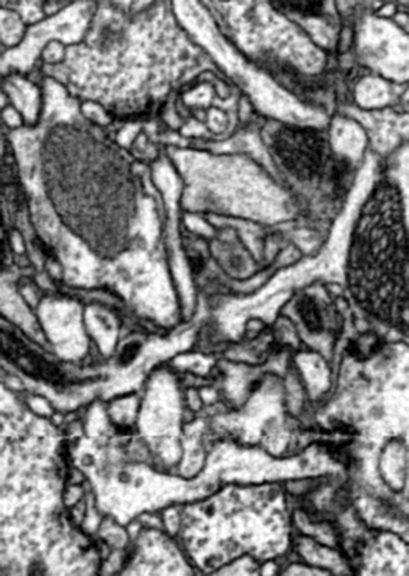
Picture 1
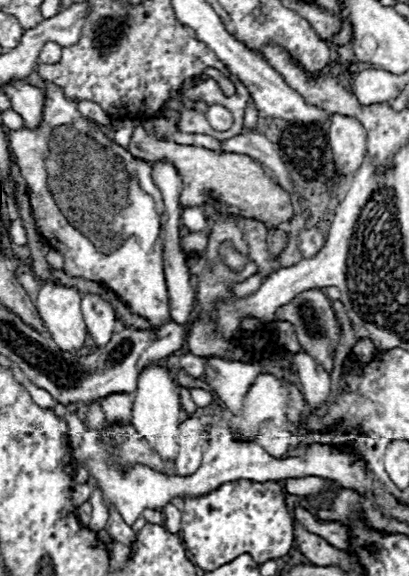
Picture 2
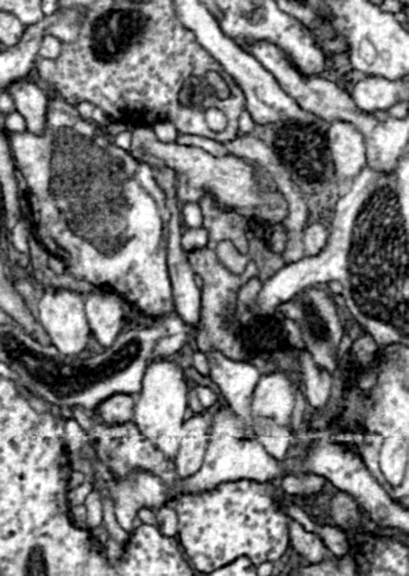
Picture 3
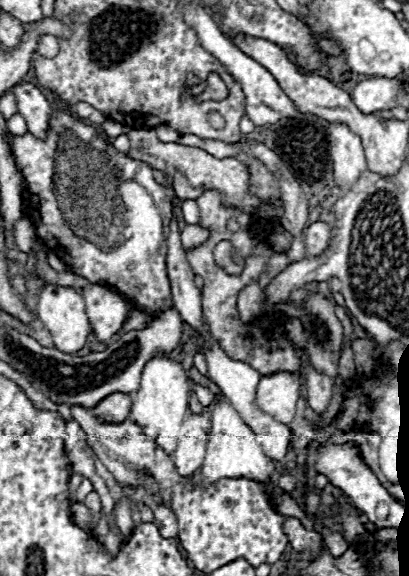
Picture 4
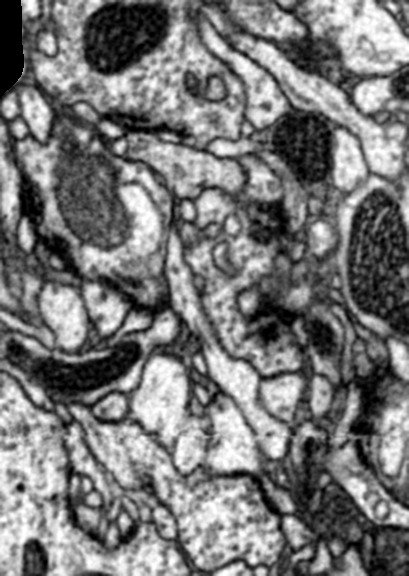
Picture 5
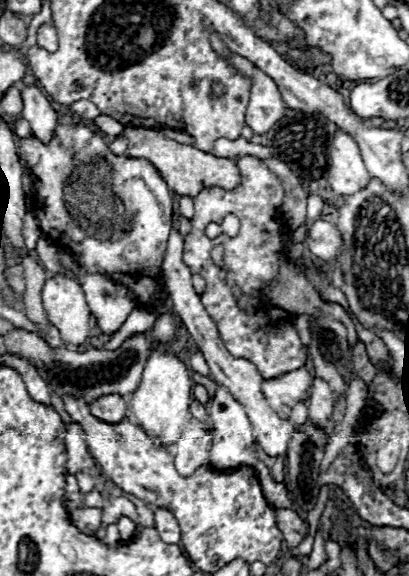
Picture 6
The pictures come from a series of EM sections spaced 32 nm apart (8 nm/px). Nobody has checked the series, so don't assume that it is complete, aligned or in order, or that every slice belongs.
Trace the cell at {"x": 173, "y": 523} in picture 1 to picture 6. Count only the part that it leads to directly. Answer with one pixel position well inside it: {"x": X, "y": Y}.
{"x": 165, "y": 522}

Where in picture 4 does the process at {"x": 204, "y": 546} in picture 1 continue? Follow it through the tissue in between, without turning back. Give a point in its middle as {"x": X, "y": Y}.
{"x": 234, "y": 518}

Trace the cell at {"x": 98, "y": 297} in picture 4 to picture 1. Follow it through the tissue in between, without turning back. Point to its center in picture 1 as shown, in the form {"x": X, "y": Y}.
{"x": 103, "y": 324}

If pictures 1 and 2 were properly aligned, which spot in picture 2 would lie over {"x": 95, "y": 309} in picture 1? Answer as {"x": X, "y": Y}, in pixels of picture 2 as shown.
{"x": 91, "y": 304}

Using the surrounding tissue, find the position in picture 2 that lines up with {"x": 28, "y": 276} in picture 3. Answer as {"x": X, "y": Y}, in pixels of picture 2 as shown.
{"x": 28, "y": 267}

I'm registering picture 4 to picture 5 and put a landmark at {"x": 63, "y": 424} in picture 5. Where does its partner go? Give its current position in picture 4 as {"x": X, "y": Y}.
{"x": 63, "y": 424}

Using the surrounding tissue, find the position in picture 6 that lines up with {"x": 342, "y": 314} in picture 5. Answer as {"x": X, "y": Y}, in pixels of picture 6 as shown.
{"x": 344, "y": 316}

